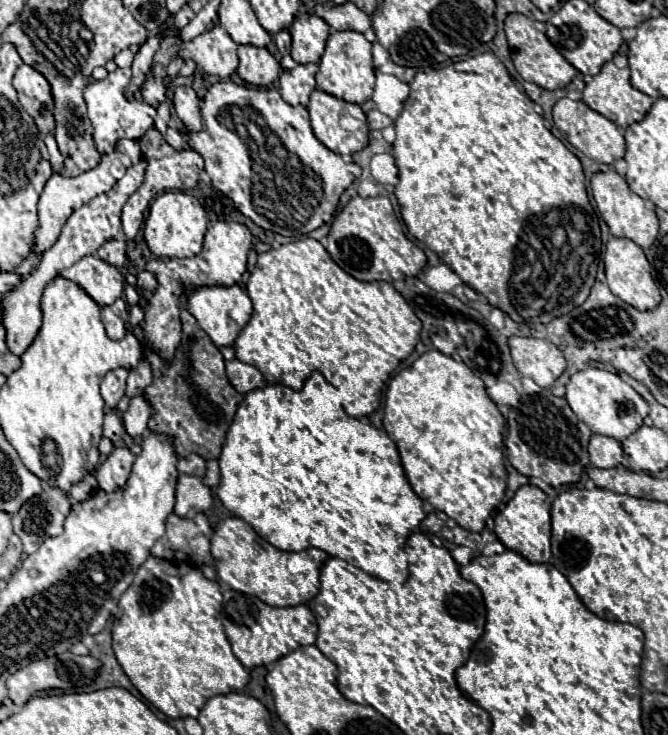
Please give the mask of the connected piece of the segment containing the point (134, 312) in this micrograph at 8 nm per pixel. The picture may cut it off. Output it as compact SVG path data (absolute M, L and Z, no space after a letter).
M139 302L130 306L130 318L125 327L128 332L132 332L133 329L144 320L145 311L142 309Z

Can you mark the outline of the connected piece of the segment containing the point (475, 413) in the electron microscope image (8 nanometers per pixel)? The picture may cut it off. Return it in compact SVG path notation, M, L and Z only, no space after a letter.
M431 349L389 381L383 427L397 443L403 469L413 491L435 509L447 513L459 527L467 531L483 531L485 521L499 507L507 487L507 471L503 465L505 419L489 399L483 381L463 361L455 361L441 351Z

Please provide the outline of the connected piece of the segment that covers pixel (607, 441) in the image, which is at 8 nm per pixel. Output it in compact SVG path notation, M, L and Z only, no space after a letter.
M593 435L587 449L589 449L591 465L595 465L595 467L609 469L609 467L621 465L623 449L621 449L621 443L615 441L613 437L607 437L607 435Z

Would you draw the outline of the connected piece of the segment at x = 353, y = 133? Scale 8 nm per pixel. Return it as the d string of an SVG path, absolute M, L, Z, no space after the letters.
M315 89L311 93L311 101L307 105L309 113L311 113L311 127L315 137L329 147L331 151L339 153L339 155L351 155L355 151L359 151L363 145L367 145L369 141L369 126L366 115L361 111L359 105L347 103L343 99L337 99L321 89Z

